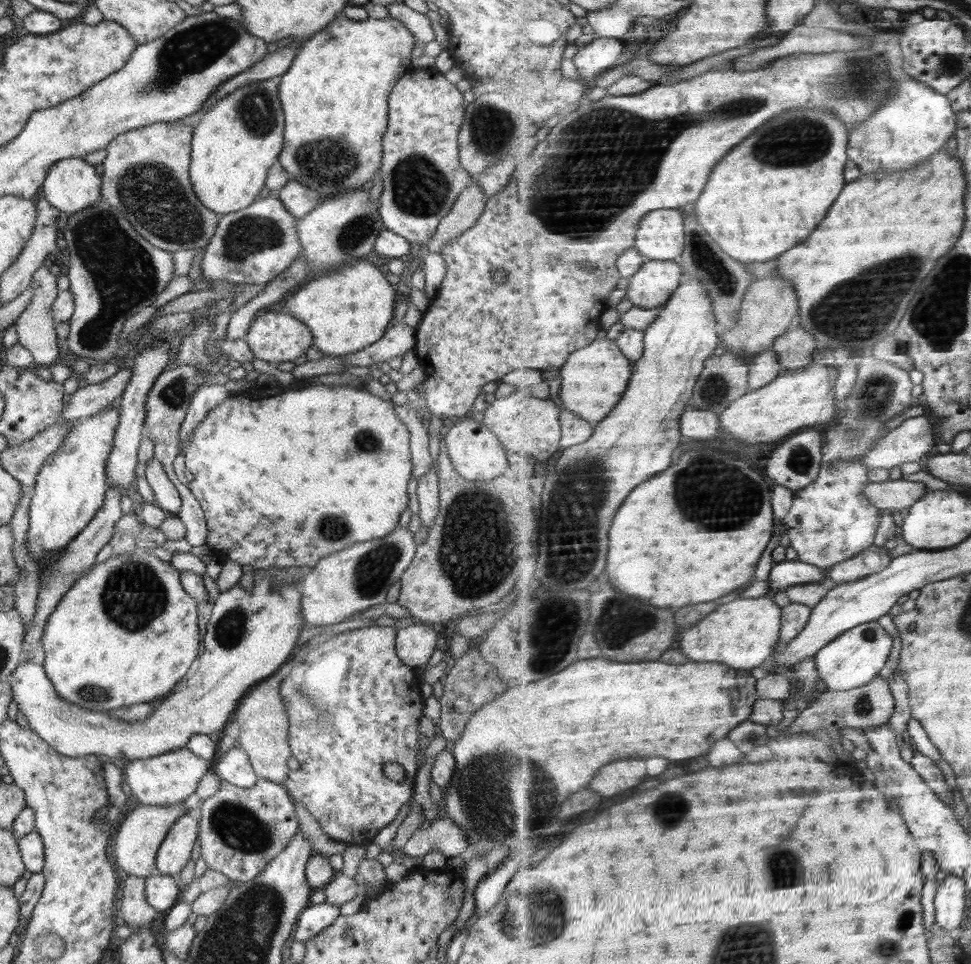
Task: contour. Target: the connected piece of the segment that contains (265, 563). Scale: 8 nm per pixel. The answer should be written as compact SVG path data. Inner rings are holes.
M312 386L304 390L282 390L278 388L250 388L241 393L229 394L228 398L217 404L200 424L189 441L181 447L184 452L185 466L192 472L194 479L187 484L204 511L207 522L207 544L212 545L211 555L222 561L232 560L242 566L265 569L301 567L314 568L322 556L330 556L346 546L367 540L381 539L398 526L400 514L408 508L408 480L413 469L410 433L408 427L396 416L392 401L372 395L364 387Z

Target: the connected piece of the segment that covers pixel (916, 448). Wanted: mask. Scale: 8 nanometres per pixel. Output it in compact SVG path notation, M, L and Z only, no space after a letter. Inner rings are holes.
M928 416L906 419L888 433L863 458L863 463L873 468L902 467L906 462L923 463L928 452L936 447L936 428Z

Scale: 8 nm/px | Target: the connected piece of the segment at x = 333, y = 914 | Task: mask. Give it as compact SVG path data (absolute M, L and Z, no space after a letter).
M329 902L314 904L306 907L296 921L294 930L295 940L304 942L320 934L340 916L340 907L332 906Z

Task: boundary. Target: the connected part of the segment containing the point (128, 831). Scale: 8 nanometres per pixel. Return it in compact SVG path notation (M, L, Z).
M177 802L170 806L148 806L139 804L124 818L124 821L118 826L116 840L114 840L114 858L116 858L116 868L122 875L131 874L132 876L141 876L147 879L150 875L156 875L156 855L164 841L164 837L171 830L172 824L185 815L183 802Z

